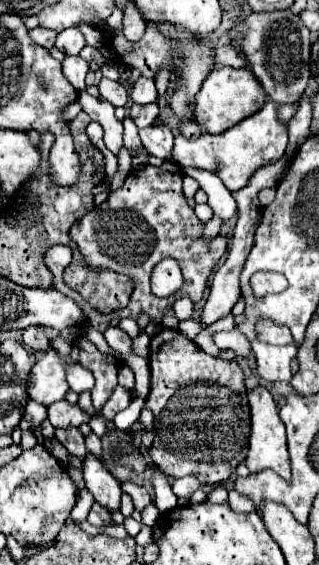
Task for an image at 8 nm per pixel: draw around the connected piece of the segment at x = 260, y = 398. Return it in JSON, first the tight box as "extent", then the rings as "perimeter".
{"extent":[244,385,290,479],"perimeter":[[[258,385],[256,389],[252,389],[248,393],[248,403],[250,403],[252,425],[250,425],[250,449],[248,449],[248,457],[244,461],[246,467],[250,471],[274,469],[280,477],[290,479],[290,459],[288,459],[288,449],[286,449],[286,431],[284,431],[284,423],[278,417],[278,409],[276,409],[276,401],[274,401],[272,393],[264,385]]]}

